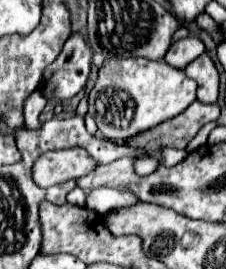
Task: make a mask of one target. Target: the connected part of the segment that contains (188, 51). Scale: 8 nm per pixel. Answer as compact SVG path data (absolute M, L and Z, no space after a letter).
M188 35L188 37L170 45L170 49L164 55L164 61L178 67L178 69L184 69L190 61L194 61L202 53L204 53L204 43L198 37Z

